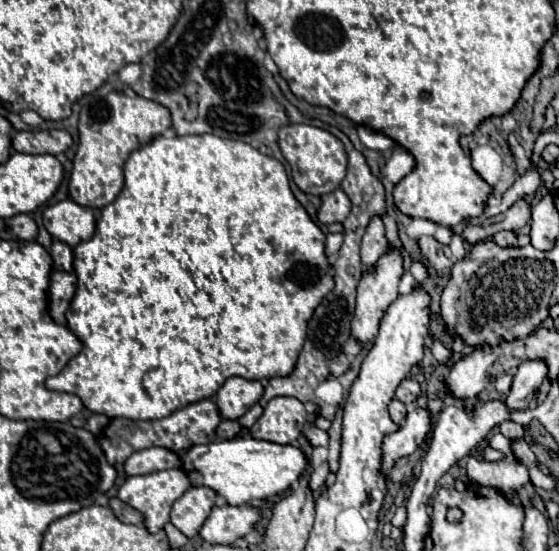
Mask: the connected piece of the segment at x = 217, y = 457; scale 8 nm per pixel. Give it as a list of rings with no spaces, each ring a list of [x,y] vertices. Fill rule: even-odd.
[[[235,437],[229,441],[213,441],[205,445],[193,445],[189,451],[181,455],[181,469],[187,473],[191,485],[205,485],[215,489],[219,495],[227,499],[229,505],[243,505],[253,499],[267,499],[281,495],[287,491],[305,471],[307,471],[307,457],[301,453],[301,447],[297,445],[279,445],[263,439],[253,439],[253,437]]]

